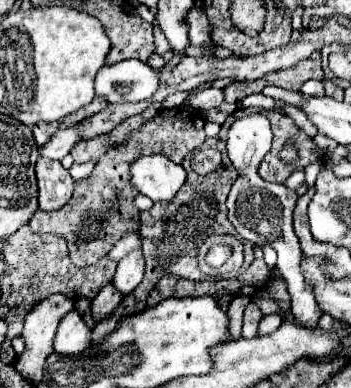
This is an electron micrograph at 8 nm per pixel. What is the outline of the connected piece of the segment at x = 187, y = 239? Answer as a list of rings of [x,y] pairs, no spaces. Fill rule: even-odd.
[[[251,108],[238,109],[234,114],[234,118],[230,115],[225,123],[221,125],[220,132],[214,140],[214,146],[222,152],[222,164],[218,170],[214,170],[212,174],[206,176],[198,176],[196,172],[190,170],[190,156],[184,160],[186,164],[186,184],[184,190],[180,190],[170,202],[156,202],[150,210],[140,212],[140,224],[138,224],[138,232],[142,236],[142,254],[146,258],[146,272],[144,272],[144,280],[142,284],[132,292],[132,296],[122,300],[120,308],[114,310],[114,316],[110,316],[110,320],[104,320],[102,324],[96,324],[92,330],[92,346],[98,348],[98,344],[104,342],[104,338],[108,338],[120,324],[122,318],[132,316],[136,312],[142,312],[146,308],[146,300],[152,292],[152,288],[156,286],[156,282],[164,276],[164,274],[176,274],[182,276],[186,280],[208,280],[208,276],[204,276],[198,270],[196,264],[196,252],[198,252],[198,244],[202,240],[206,240],[206,236],[210,234],[234,234],[236,230],[234,226],[228,222],[226,218],[226,196],[234,184],[234,180],[238,178],[238,170],[232,166],[230,158],[228,158],[226,150],[226,137],[232,123],[243,116],[256,113]]]

